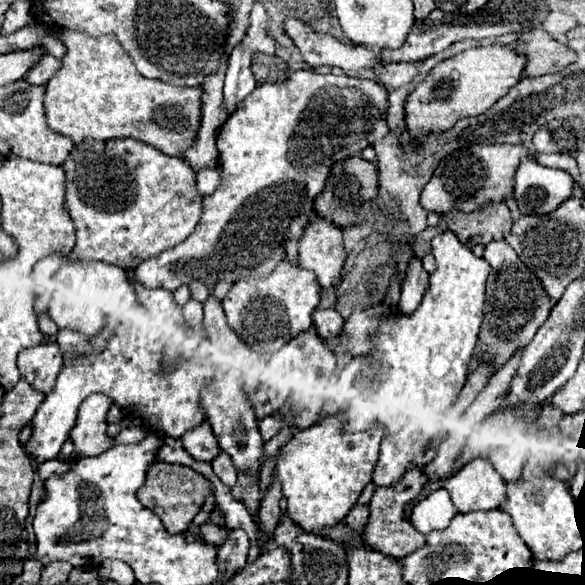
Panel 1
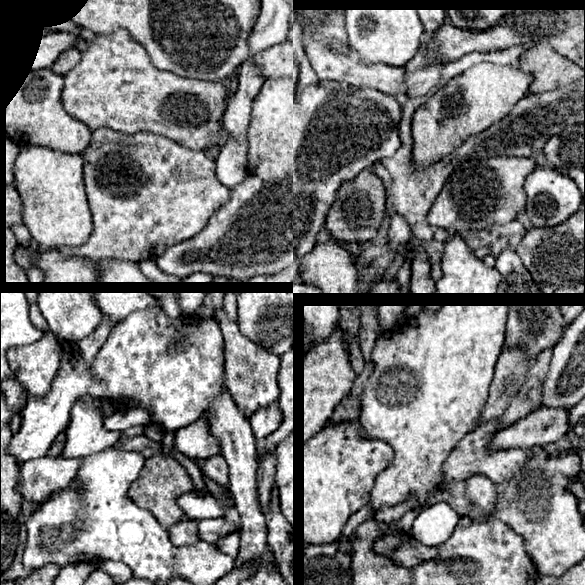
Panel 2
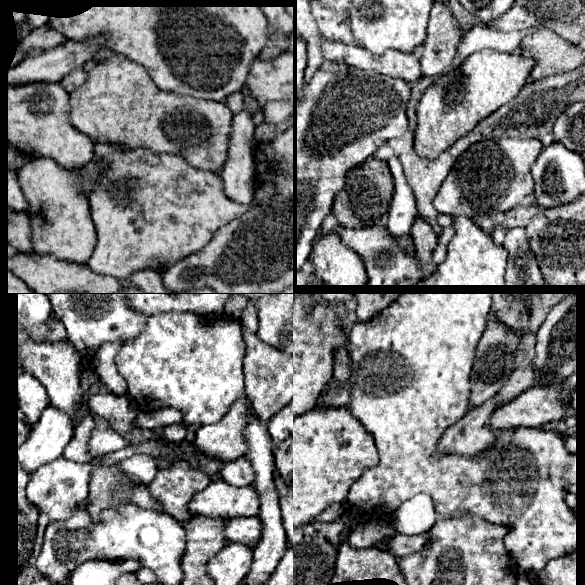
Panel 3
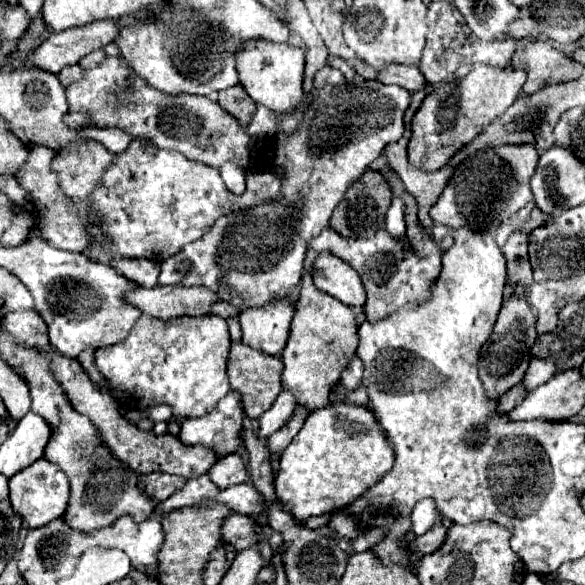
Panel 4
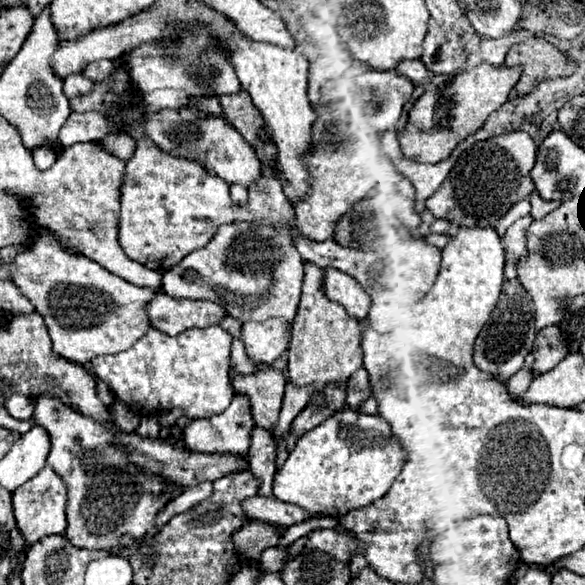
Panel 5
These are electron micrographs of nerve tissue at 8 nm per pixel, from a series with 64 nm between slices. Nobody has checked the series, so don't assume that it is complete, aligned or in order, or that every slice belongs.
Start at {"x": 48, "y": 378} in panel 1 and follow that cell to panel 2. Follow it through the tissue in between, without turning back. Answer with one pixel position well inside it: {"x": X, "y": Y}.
{"x": 35, "y": 367}

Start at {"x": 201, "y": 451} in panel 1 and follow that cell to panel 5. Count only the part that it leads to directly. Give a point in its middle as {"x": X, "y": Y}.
{"x": 230, "y": 433}

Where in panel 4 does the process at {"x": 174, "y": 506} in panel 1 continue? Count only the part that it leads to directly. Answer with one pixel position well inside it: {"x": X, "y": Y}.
{"x": 160, "y": 485}

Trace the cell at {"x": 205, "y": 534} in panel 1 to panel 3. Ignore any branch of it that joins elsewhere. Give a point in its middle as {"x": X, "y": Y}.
{"x": 243, "y": 530}

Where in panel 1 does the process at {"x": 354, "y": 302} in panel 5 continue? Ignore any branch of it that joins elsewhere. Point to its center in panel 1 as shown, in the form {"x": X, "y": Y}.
{"x": 321, "y": 249}

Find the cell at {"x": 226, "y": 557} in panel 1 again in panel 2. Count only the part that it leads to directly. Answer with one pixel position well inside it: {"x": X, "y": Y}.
{"x": 229, "y": 545}

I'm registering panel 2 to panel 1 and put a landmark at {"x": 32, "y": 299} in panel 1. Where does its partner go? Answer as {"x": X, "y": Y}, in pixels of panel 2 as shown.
{"x": 22, "y": 300}

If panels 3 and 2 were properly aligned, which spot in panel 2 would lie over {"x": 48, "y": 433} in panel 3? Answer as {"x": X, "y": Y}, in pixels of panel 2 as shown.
{"x": 30, "y": 432}

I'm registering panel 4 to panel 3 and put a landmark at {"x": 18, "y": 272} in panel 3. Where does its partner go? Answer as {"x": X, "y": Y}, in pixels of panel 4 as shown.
{"x": 11, "y": 266}

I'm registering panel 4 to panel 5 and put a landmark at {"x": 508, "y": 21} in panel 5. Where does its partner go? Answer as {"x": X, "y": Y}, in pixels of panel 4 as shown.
{"x": 510, "y": 30}

